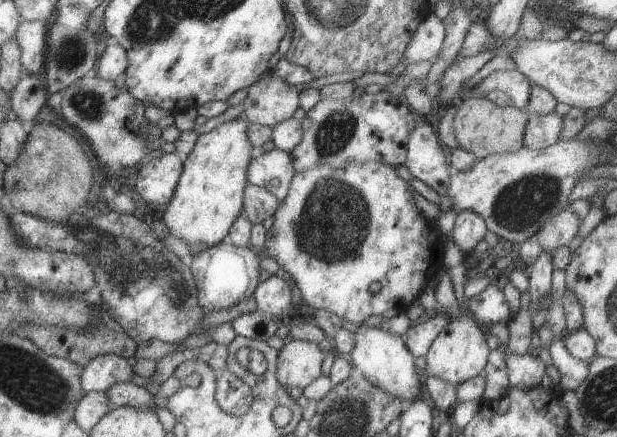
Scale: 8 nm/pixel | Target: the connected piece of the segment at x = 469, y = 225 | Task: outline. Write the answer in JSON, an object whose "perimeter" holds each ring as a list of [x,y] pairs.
{"perimeter":[[[460,211],[454,220],[451,240],[465,257],[473,253],[474,246],[486,233],[484,220],[473,211]]]}

